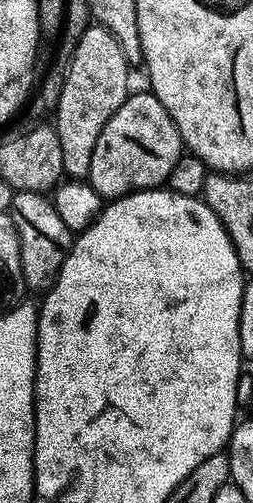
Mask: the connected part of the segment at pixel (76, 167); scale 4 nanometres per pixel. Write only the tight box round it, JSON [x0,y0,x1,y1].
[56,23,132,175]

